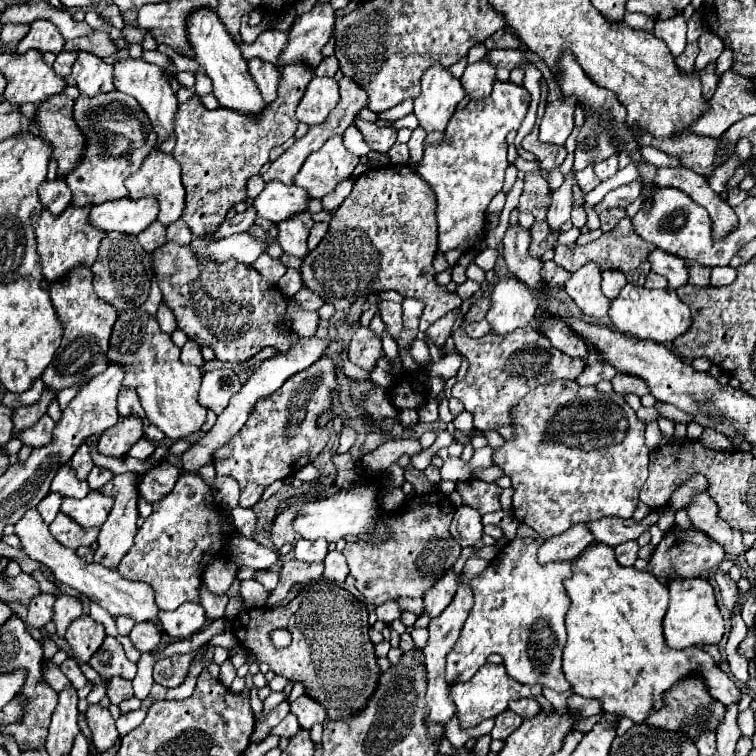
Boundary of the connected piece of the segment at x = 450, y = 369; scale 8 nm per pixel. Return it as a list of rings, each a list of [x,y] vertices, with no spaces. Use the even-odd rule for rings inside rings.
[[[448,354],[444,360],[440,360],[436,364],[430,364],[428,366],[428,374],[430,376],[452,378],[452,376],[456,376],[458,368],[460,368],[460,356],[458,354]]]

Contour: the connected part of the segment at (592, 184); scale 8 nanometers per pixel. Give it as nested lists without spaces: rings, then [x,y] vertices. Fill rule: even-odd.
[[[592,166],[580,170],[580,172],[576,174],[576,180],[580,182],[580,188],[582,188],[584,192],[590,192],[590,190],[594,190],[594,188],[600,184],[600,180],[598,180],[598,176],[594,174],[594,168],[592,168]]]

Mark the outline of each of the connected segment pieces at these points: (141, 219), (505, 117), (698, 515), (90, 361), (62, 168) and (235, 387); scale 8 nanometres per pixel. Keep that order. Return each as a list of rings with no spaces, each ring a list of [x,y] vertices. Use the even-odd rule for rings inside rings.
[[[154,198],[140,200],[112,200],[90,208],[90,224],[104,232],[128,232],[140,234],[158,216],[158,204]]]
[[[494,82],[492,94],[482,100],[470,100],[458,110],[444,138],[436,144],[424,146],[424,158],[416,172],[434,188],[438,198],[438,250],[472,250],[486,234],[486,208],[490,200],[502,190],[506,160],[506,134],[520,128],[530,104],[530,94],[524,86],[512,82]]]
[[[708,490],[696,492],[692,496],[692,502],[686,506],[686,512],[696,528],[704,530],[708,536],[712,536],[718,544],[724,546],[728,558],[736,558],[738,554],[744,554],[748,550],[742,542],[742,534],[732,530],[728,522],[720,520],[718,508],[712,496],[708,496]]]
[[[86,266],[74,268],[64,280],[54,284],[44,282],[44,288],[50,292],[50,300],[64,328],[64,336],[52,364],[48,364],[42,372],[42,382],[46,388],[60,392],[64,388],[72,388],[72,384],[80,384],[80,380],[90,382],[108,368],[108,360],[104,360],[104,356],[108,356],[108,340],[112,336],[112,324],[116,322],[118,312],[96,296],[92,288],[92,270]]]
[[[56,94],[40,104],[28,132],[38,134],[52,146],[52,158],[58,162],[60,178],[66,176],[80,160],[84,148],[84,136],[72,120],[74,100]]]
[[[230,368],[206,372],[202,376],[202,386],[200,386],[200,404],[214,410],[216,414],[222,414],[230,398],[236,396],[240,388],[242,388],[240,376]]]

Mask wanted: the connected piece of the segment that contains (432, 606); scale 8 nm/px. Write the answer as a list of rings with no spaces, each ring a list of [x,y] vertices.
[[[448,570],[426,594],[424,594],[424,612],[430,618],[436,618],[444,612],[444,608],[452,602],[454,594],[456,594],[456,574],[452,570]]]

